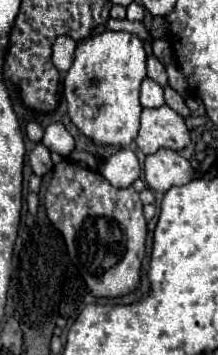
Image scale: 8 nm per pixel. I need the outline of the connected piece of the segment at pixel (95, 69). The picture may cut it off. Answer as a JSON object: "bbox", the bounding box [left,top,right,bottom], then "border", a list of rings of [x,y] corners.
{"bbox":[63,30,147,146],"border":[[[105,30],[77,44],[73,64],[63,80],[63,94],[69,104],[71,122],[91,138],[95,144],[113,144],[113,146],[129,146],[139,130],[141,104],[139,104],[139,88],[147,78],[147,52],[137,34],[131,32],[111,32]]]}

